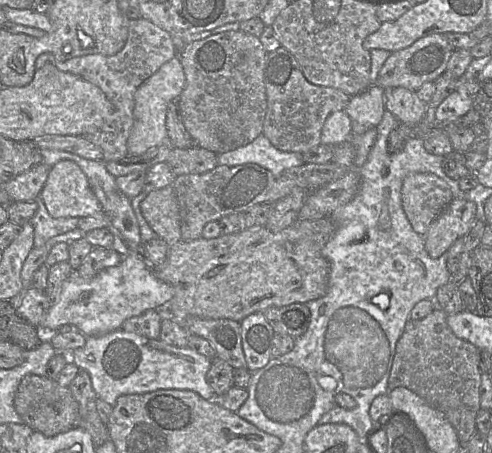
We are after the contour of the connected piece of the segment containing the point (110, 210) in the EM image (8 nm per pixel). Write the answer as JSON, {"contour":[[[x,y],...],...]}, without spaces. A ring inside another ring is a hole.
{"contour":[[[40,149],[40,154],[44,158],[44,163],[49,167],[62,160],[74,161],[86,175],[89,185],[99,200],[105,215],[111,220],[111,225],[118,229],[131,250],[143,253],[139,225],[131,206],[131,200],[119,190],[116,184],[116,177],[108,172],[103,161],[89,160],[70,152],[52,149]]]}

